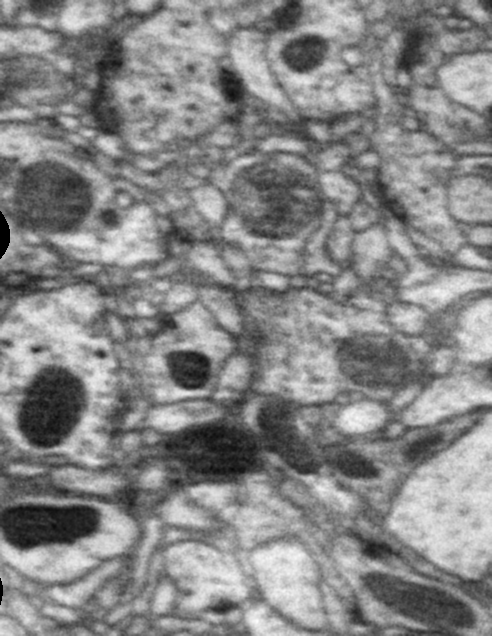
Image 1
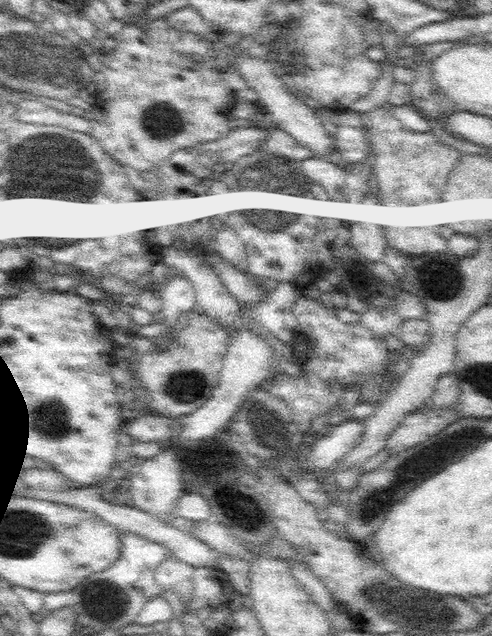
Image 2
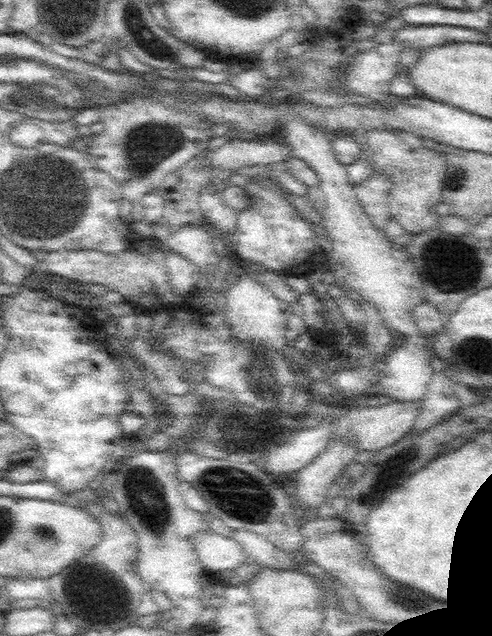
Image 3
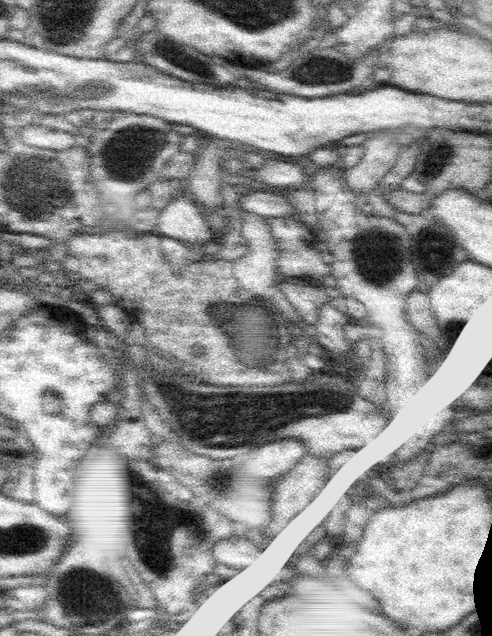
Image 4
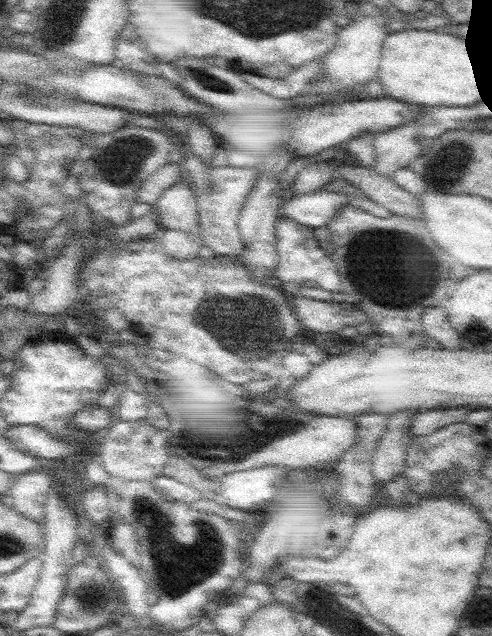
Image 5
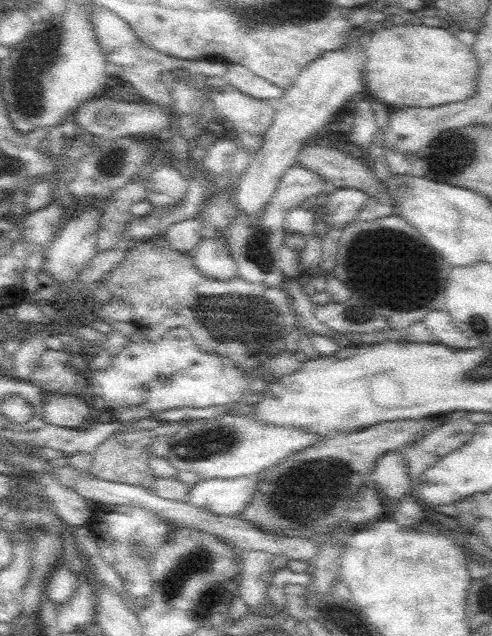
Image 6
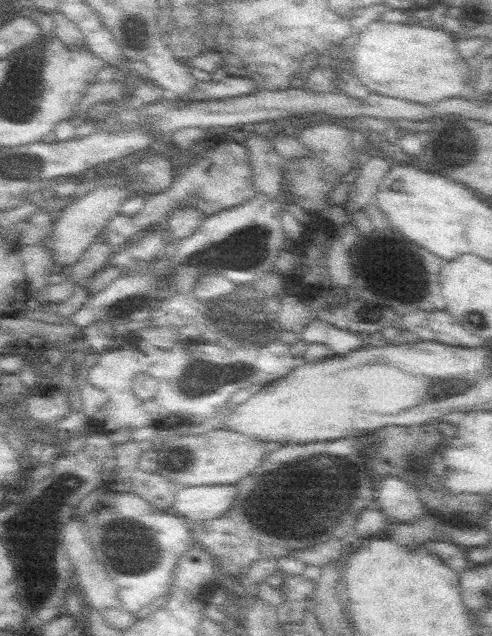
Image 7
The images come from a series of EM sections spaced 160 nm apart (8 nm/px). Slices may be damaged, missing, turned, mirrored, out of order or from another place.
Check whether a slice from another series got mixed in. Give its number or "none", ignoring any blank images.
none

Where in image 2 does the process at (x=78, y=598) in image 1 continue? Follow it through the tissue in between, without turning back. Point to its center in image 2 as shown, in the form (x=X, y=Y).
(x=59, y=626)

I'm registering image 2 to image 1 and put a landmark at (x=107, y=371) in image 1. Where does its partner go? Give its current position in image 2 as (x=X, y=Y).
(x=108, y=380)

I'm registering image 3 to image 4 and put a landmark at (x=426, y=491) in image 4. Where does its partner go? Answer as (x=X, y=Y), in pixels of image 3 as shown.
(x=419, y=475)

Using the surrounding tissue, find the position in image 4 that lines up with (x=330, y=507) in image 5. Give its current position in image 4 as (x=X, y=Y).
(x=339, y=510)

